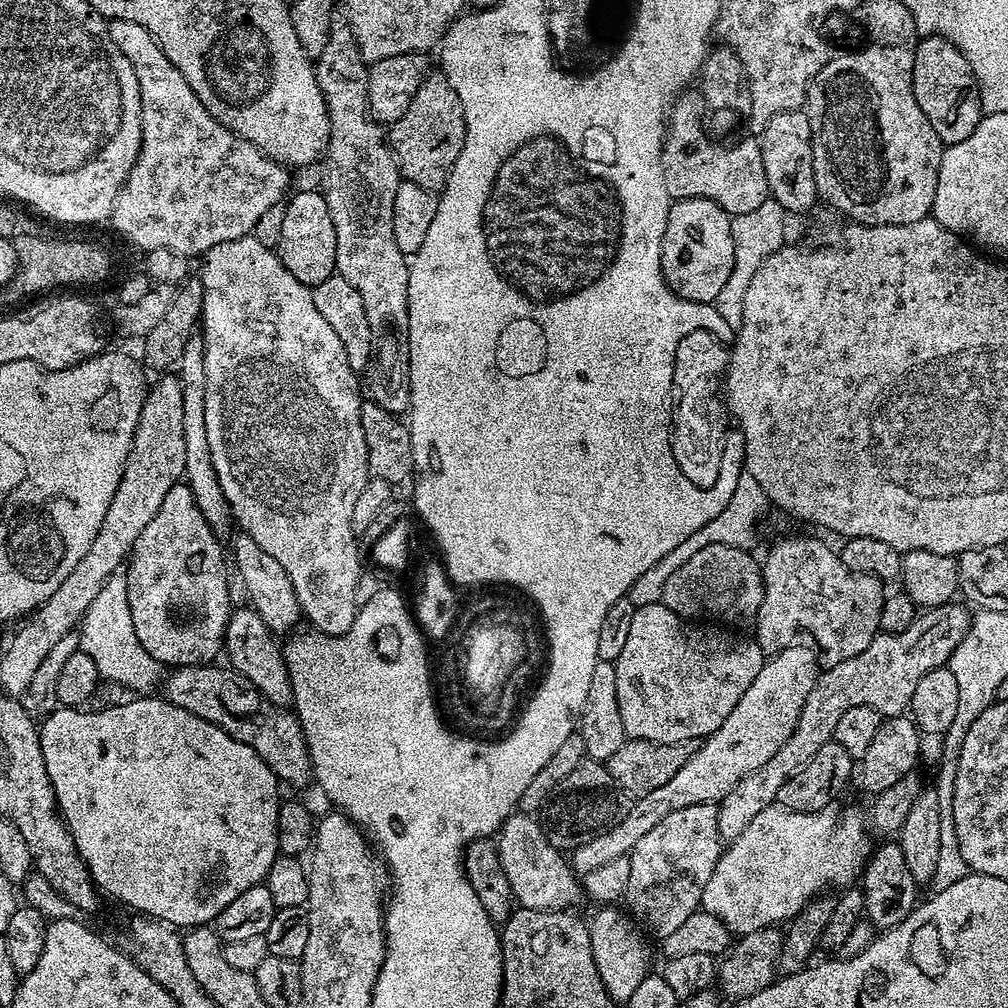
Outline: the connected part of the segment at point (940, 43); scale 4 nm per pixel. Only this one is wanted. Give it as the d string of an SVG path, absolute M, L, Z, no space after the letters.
M928 34L917 41L912 89L918 106L946 146L962 142L974 132L982 115L976 76L965 56L947 37Z

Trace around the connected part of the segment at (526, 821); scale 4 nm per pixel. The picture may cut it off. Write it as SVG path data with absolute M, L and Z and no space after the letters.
M513 814L504 821L496 840L496 849L506 874L507 891L519 907L547 912L563 912L568 904L570 864L565 853L546 838L544 825L535 815Z

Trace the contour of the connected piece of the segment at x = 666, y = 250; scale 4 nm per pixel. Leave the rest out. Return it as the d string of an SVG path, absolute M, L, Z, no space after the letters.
M686 198L669 203L666 234L662 238L660 265L664 280L683 300L711 304L718 298L730 270L734 270L732 217L706 198Z

